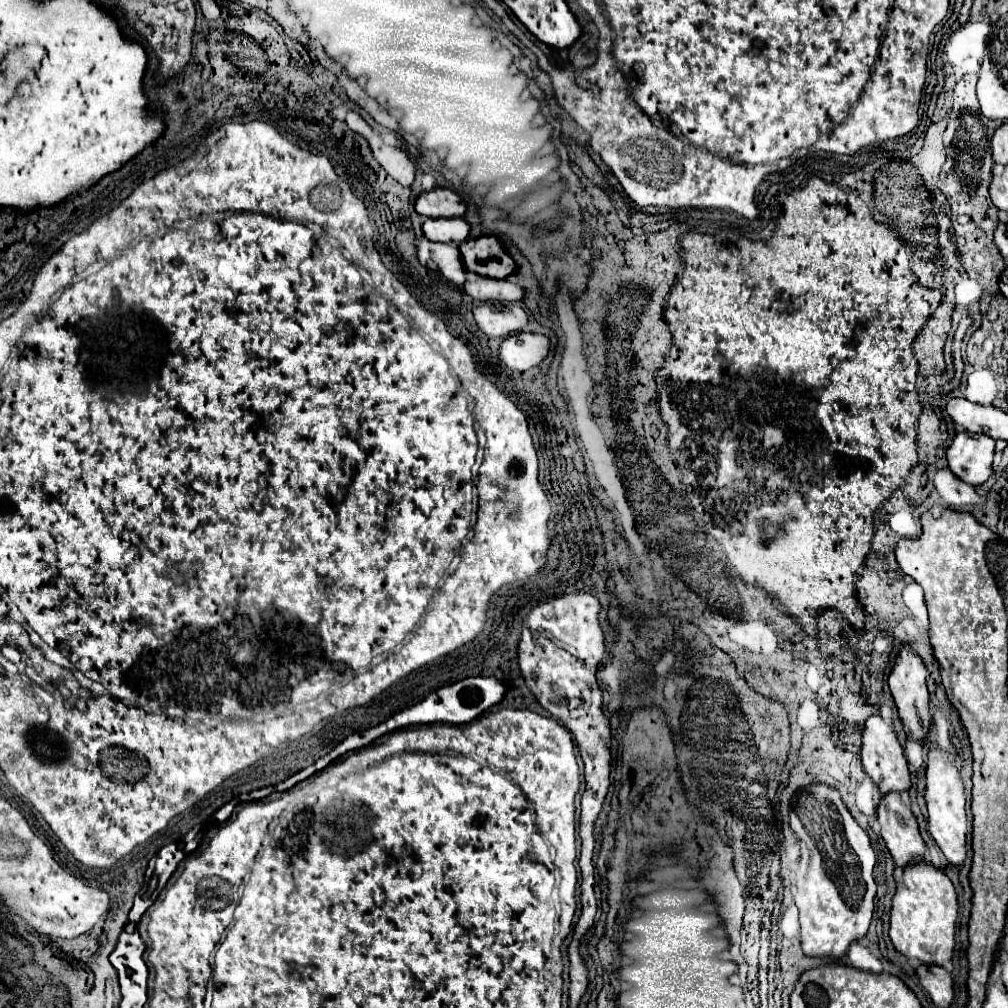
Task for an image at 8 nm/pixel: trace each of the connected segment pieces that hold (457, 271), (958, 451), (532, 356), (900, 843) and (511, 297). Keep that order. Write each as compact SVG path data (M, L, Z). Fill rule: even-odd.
M422 239L416 245L416 253L418 253L418 261L424 267L428 267L432 271L438 271L448 281L452 281L456 285L462 285L466 281L466 277L464 277L466 271L462 267L460 251L456 247Z
M966 431L956 433L952 445L946 449L948 467L962 481L978 487L992 475L994 439L986 435L970 435Z
M518 331L508 335L500 345L500 361L514 371L528 371L536 367L548 353L550 341L538 333Z
M884 793L878 805L880 835L896 865L906 867L912 861L920 861L926 855L926 845L920 837L914 813L902 803L900 793Z
M478 277L476 281L466 281L464 291L476 301L520 301L524 295L518 285L490 277Z

